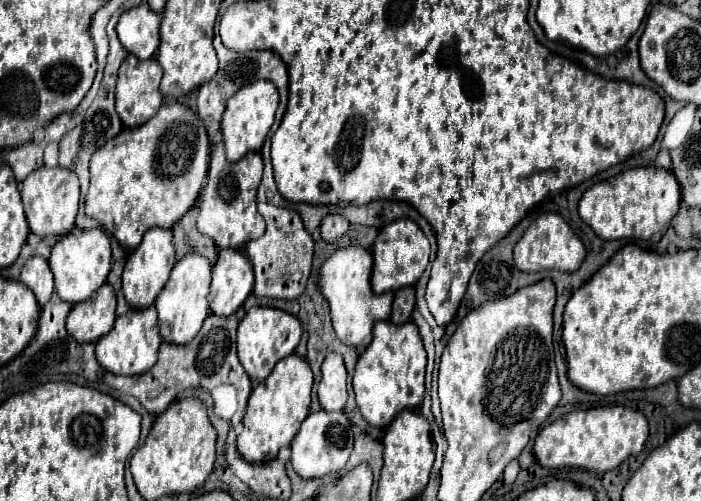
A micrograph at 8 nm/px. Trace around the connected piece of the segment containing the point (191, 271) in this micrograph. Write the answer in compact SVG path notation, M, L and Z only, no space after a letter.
M201 254L183 256L171 270L171 276L155 300L159 314L161 338L173 344L189 344L195 334L201 330L203 320L209 316L209 282L211 282L213 264Z

